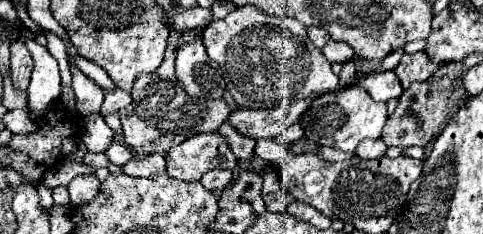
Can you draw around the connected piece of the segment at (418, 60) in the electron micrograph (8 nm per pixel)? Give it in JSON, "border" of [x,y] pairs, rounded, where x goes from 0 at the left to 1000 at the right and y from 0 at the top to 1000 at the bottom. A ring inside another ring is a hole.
{"border":[[[857,222],[857,231],[836,231],[832,265],[816,291],[832,376],[841,385],[853,350],[878,350],[890,333],[915,274],[899,274],[882,222]]]}

